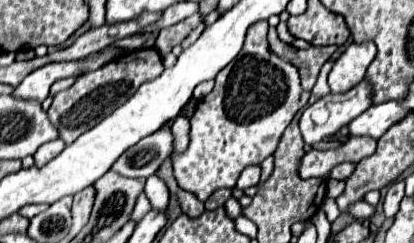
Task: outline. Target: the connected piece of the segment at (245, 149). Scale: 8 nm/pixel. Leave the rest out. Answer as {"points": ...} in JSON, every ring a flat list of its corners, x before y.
{"points":[[267,21,255,23,255,27,251,27,247,31,243,51,235,57,233,63,229,63,215,77,213,91,197,103,195,113,189,119,189,123,191,123,189,147,183,153,171,155,173,175,175,175,177,185,183,191,193,193,199,201,205,201,213,191,217,191,221,187,227,187,227,189,235,187,237,177,241,175,241,171,245,167,259,165,269,155,273,155,285,127,293,121,295,113,307,105,307,101,309,101,309,91,305,91,301,87,297,69,291,67,291,63,287,63,271,53,269,45,267,45]]}

